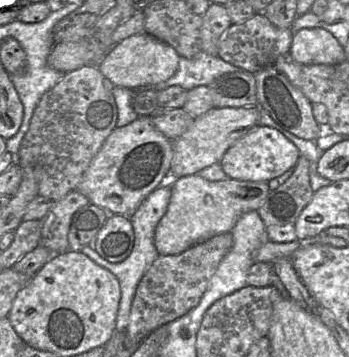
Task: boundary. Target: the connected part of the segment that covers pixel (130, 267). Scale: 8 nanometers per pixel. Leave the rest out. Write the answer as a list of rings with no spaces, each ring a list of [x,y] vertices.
[[[171,178],[167,179],[165,182],[161,182],[161,184],[144,199],[136,212],[130,217],[134,230],[135,240],[133,249],[125,260],[121,262],[110,262],[107,259],[104,259],[92,245],[82,246],[81,251],[86,256],[88,256],[98,265],[111,271],[118,278],[121,290],[121,298],[116,318],[115,330],[117,332],[125,331],[137,285],[148,268],[160,255],[155,245],[155,228],[167,211],[171,197],[171,185],[173,181],[173,178]]]

